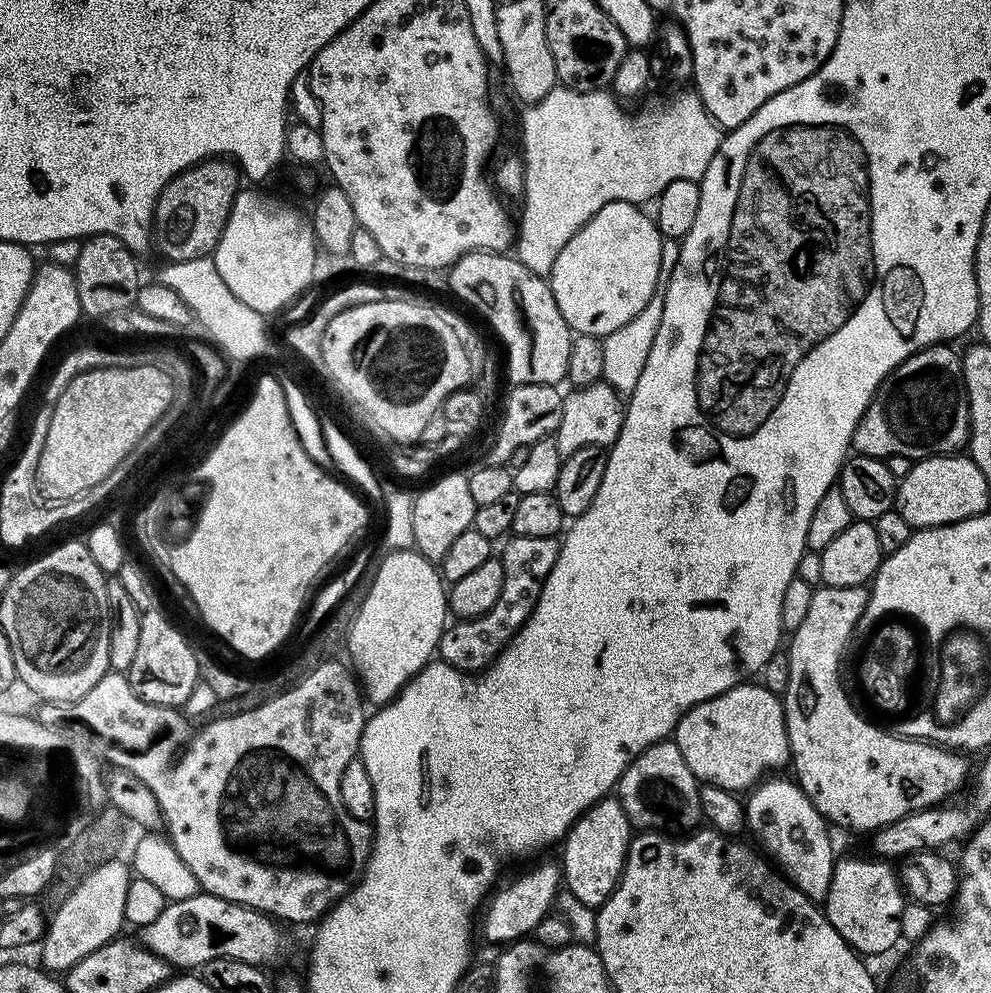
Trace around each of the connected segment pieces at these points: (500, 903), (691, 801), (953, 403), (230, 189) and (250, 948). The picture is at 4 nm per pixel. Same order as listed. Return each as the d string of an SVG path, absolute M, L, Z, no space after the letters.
M544 862L534 867L533 870L528 870L522 873L521 876L514 877L509 884L503 884L504 883L501 883L499 887L487 897L486 907L482 912L482 920L484 916L484 936L486 939L493 940L494 943L500 944L499 946L504 946L509 942L515 942L527 937L529 933L535 931L538 922L540 922L544 916L549 915L551 911L550 906L558 892L558 886L561 887L562 884L562 870L557 863L554 865L550 862Z
M675 739L659 740L650 745L642 754L626 766L626 770L620 776L620 781L615 786L614 796L619 800L622 810L626 810L626 818L632 824L633 829L645 832L662 832L665 834L687 834L701 827L704 820L704 811L700 801L701 781L686 766L686 758L682 758L682 750L678 750Z
M941 342L906 358L880 383L854 430L852 448L862 456L887 458L902 454L915 462L928 456L963 453L971 435L962 356Z
M228 158L203 160L173 178L156 203L154 240L169 261L207 257L212 254L231 214L236 193L242 188L241 173Z
M197 894L185 900L165 903L162 914L146 927L139 929L138 939L145 948L161 956L170 965L180 970L196 970L210 958L234 958L247 964L269 966L280 956L284 940L276 929L273 917L235 904L217 896Z

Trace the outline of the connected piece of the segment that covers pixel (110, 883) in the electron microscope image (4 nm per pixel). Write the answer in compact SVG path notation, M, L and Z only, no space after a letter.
M113 858L98 866L98 870L88 872L55 909L56 913L53 916L51 913L42 941L42 964L49 973L67 972L82 958L86 958L86 954L94 954L94 950L121 935L120 927L126 924L124 911L130 879L129 865L125 861L124 864L120 858Z

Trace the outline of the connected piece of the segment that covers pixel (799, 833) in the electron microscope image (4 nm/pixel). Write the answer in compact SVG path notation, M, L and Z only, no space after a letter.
M776 774L761 780L747 793L744 815L747 831L756 835L755 843L771 857L775 867L799 892L805 892L811 900L823 901L830 890L834 867L832 840L828 837L830 828L795 779L783 780Z

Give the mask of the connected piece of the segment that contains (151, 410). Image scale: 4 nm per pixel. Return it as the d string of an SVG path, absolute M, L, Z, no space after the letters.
M154 364L126 366L125 368L95 368L78 374L68 383L66 390L51 405L53 418L46 431L46 442L38 460L35 490L45 501L68 501L83 497L85 492L100 482L128 452L134 449L139 439L158 422L174 404L174 385L163 368Z

